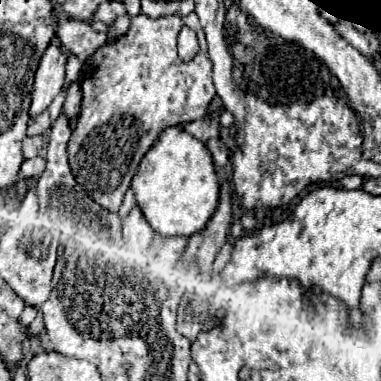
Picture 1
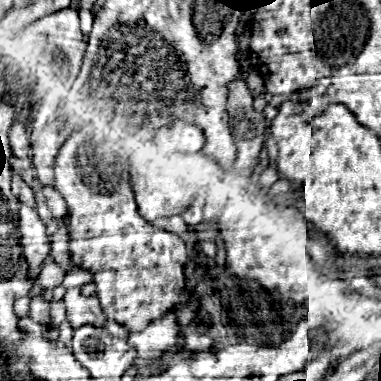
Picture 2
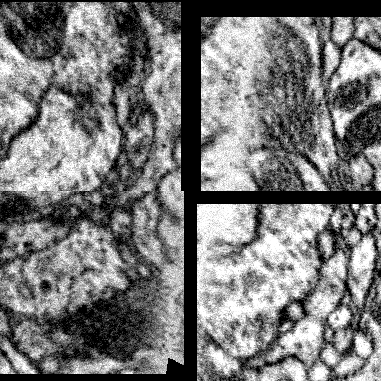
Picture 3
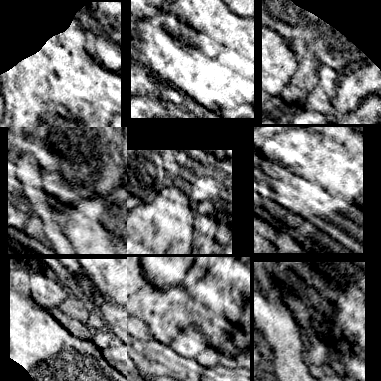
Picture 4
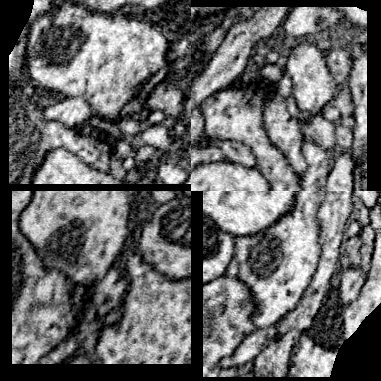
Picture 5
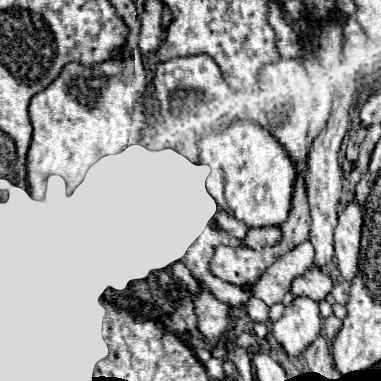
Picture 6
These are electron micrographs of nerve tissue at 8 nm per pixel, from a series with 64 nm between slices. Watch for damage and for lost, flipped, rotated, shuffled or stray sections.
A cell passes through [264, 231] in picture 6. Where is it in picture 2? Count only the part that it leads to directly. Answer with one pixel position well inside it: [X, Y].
[174, 225]

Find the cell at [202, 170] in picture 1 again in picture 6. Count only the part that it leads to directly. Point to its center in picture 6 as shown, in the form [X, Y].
[244, 170]

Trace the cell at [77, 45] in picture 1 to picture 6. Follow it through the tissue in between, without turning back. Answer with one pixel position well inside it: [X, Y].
[317, 285]

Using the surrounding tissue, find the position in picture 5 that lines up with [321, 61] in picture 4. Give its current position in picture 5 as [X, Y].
[34, 127]

